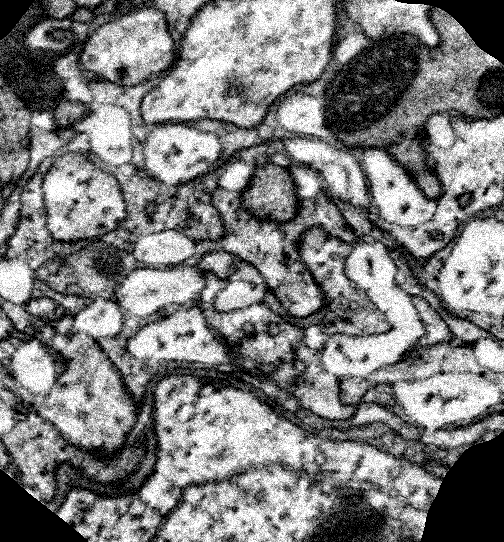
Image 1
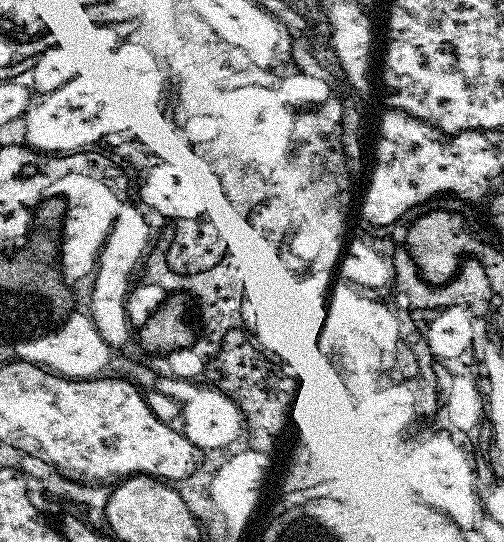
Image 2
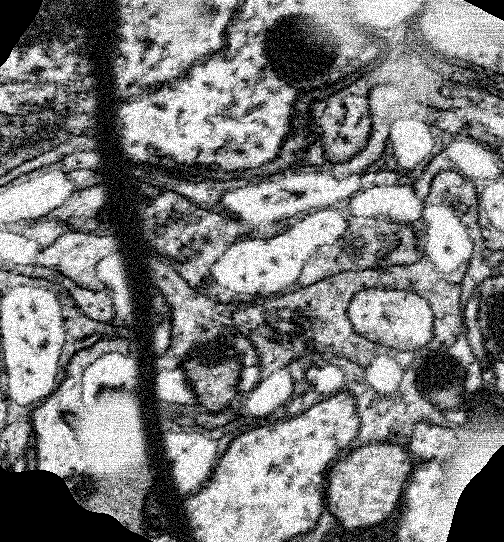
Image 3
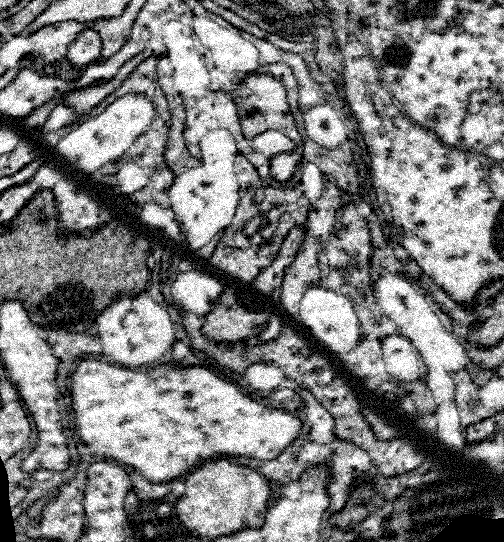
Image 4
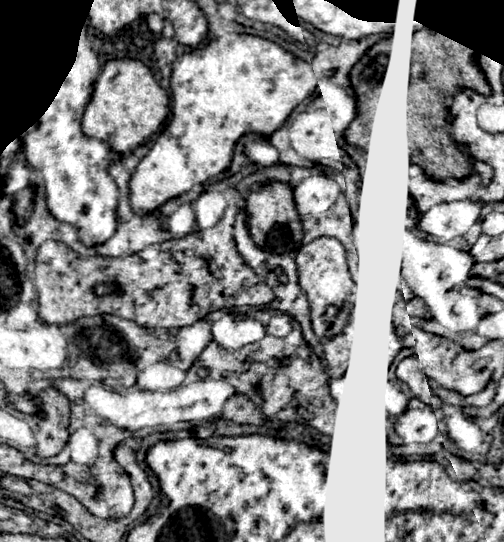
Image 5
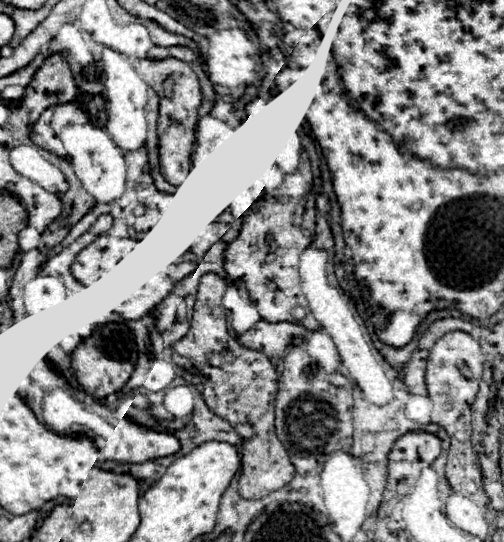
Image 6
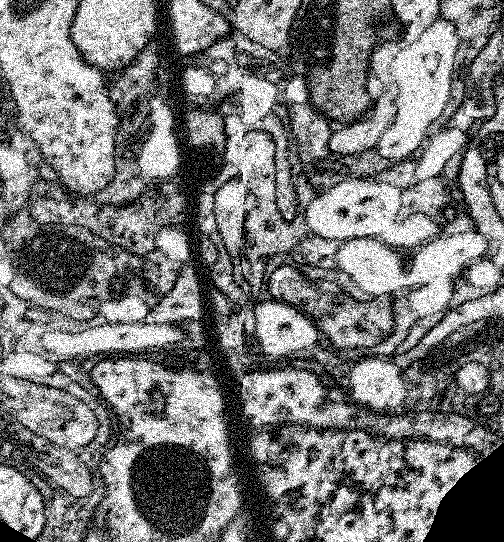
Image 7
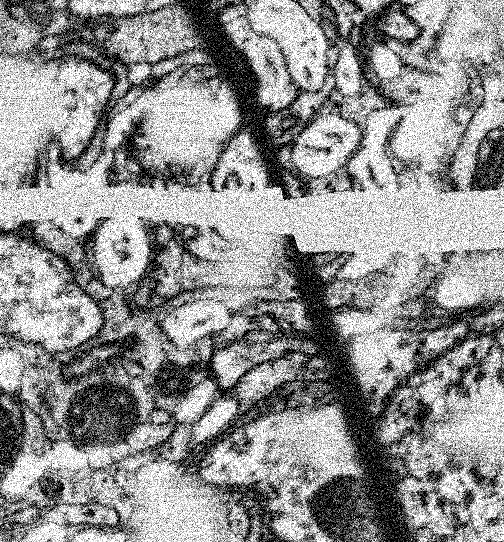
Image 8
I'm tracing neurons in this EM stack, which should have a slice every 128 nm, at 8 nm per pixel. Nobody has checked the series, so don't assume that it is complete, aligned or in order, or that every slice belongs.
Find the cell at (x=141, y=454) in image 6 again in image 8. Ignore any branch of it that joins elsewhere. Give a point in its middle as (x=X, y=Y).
(x=69, y=94)

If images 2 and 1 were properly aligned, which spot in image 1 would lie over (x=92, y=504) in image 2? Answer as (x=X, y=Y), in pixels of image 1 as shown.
(x=181, y=1)

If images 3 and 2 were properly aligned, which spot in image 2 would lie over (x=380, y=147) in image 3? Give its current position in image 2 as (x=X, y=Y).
(x=431, y=318)

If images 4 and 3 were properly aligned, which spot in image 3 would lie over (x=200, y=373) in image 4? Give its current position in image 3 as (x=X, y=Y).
(x=249, y=445)

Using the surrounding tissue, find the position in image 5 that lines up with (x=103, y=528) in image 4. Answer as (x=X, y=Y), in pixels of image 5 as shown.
(x=169, y=1)

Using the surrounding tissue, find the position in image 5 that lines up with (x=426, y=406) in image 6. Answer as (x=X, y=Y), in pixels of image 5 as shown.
(x=74, y=448)

